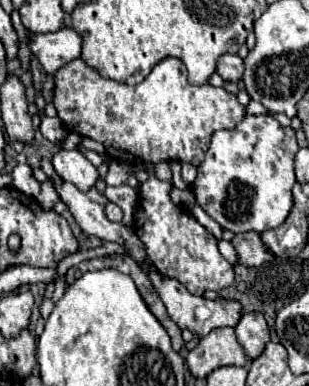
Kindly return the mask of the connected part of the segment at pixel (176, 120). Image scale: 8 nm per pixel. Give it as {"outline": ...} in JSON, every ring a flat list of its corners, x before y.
{"outline":[[176,57,162,59,152,73,140,85,124,85,112,79,104,79,96,69,88,67,84,61,74,59,54,75,56,81,56,99,54,107,58,117,66,125,68,131,78,131,84,137,104,143,106,155,114,161,122,163,160,163,160,161,180,161,190,165,200,165,208,145,210,135,220,129,234,129,246,115,246,107,238,103,236,95,228,93,224,87,212,85,192,85,186,79,186,67]]}

